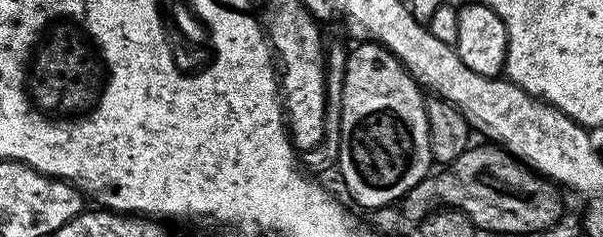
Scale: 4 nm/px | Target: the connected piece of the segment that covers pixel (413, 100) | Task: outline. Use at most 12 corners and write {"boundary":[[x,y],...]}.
{"boundary":[[352,47],[337,165],[376,211],[430,172],[426,98],[391,51]]}

